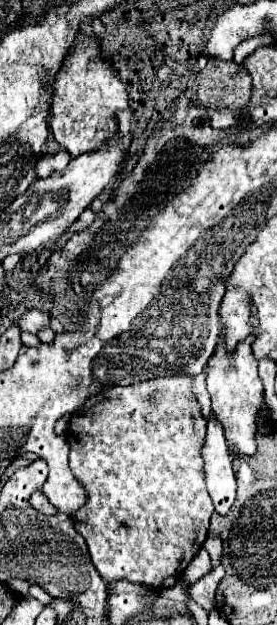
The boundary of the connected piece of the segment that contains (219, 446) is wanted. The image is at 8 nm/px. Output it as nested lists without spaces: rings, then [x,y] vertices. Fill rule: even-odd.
[[[209,417],[203,445],[203,473],[215,511],[229,511],[235,501],[235,475],[231,455],[223,437],[223,427],[217,417]]]

